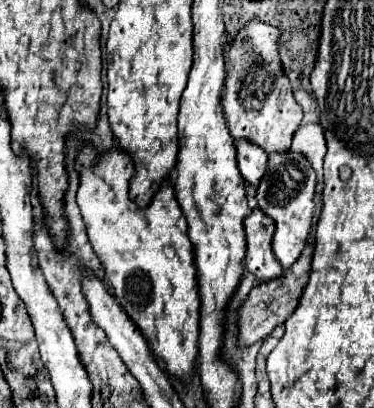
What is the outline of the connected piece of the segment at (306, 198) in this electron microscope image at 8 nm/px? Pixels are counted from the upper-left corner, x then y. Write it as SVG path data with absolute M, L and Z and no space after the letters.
M288 151L284 155L270 155L268 173L264 175L258 187L256 199L258 199L258 207L276 223L272 251L284 269L292 267L292 263L300 257L306 245L312 227L310 219L314 215L314 187L316 187L316 173L306 157L294 151Z

